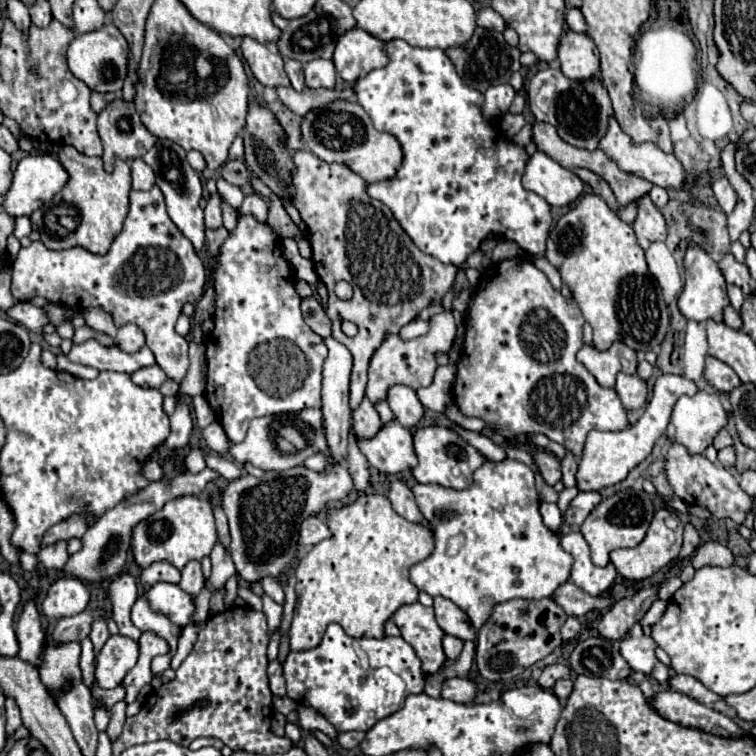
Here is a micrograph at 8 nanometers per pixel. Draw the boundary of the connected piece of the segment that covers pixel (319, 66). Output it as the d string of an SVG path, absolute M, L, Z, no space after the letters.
M318 58L308 62L304 68L304 76L308 88L334 88L336 84L336 68L332 60Z

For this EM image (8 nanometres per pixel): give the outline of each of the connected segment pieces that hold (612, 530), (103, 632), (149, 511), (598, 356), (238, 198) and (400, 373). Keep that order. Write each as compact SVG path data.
M620 490L614 496L602 500L592 512L590 516L584 520L584 524L580 526L582 536L586 538L590 552L592 552L592 562L596 566L606 566L610 562L610 552L618 550L618 548L634 548L638 546L644 536L646 530L652 522L654 516L654 504L652 498L646 492L634 492L634 490Z
M100 618L100 620L94 620L92 622L92 632L90 632L90 640L94 644L94 650L98 654L98 650L104 646L106 638L108 638L108 626L106 626L106 618Z
M206 468L200 474L184 472L176 478L172 478L170 482L168 480L166 482L152 482L140 494L130 496L124 502L116 504L94 526L90 526L86 530L86 534L82 536L82 550L68 558L68 562L62 566L62 572L68 576L76 576L84 582L104 582L108 578L118 576L126 564L126 556L128 556L128 550L132 544L132 526L136 526L136 522L142 522L144 518L152 516L156 512L156 508L162 508L166 502L166 492L174 492L174 496L188 496L188 494L198 496L200 492L204 492L206 484L216 480L218 476L220 474L212 468Z
M614 342L612 348L604 352L592 346L582 346L582 350L578 352L578 360L604 388L614 388L618 372L636 374L636 364L638 364L636 352L628 348L624 342Z
M218 180L218 192L226 198L226 202L228 204L232 204L234 208L238 208L240 204L242 204L242 200L244 200L244 194L242 194L242 190L238 188L238 186L234 186L234 184L228 184L226 180Z
M452 310L442 312L442 314L436 314L430 320L434 320L434 324L430 324L428 334L418 336L418 338L412 338L412 340L404 340L404 338L400 338L400 334L388 334L384 338L384 342L378 346L378 350L370 358L370 366L368 366L366 398L372 404L378 404L378 402L386 400L388 390L392 386L396 386L396 384L408 386L412 390L418 390L418 388L424 388L424 386L430 386L432 384L434 372L438 368L436 354L448 352L452 348L452 342L456 338L456 324L454 324Z

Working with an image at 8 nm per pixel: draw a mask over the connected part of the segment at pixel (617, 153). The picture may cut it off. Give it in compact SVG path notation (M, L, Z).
M614 118L608 120L608 130L606 130L604 138L600 138L598 148L600 148L610 160L614 160L620 170L624 170L624 172L628 172L628 174L636 174L636 176L640 176L640 178L646 178L646 180L650 180L650 182L656 184L656 186L662 186L662 188L666 188L666 190L678 190L678 188L682 188L682 184L684 184L684 168L682 168L682 164L676 160L674 154L662 152L662 150L660 150L656 144L652 144L652 142L634 144L632 138L628 138L628 134L624 134L624 132L620 130L620 126L618 126L618 122L616 122Z

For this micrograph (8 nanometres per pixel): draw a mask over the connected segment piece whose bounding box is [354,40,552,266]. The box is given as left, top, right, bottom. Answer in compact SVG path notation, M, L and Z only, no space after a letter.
M390 40L384 46L388 64L360 78L354 84L354 94L358 104L372 118L374 128L390 132L397 138L404 156L392 178L366 184L368 196L386 204L412 242L422 252L444 264L464 264L488 236L508 238L528 254L542 256L552 224L551 206L542 196L524 190L522 186L522 174L528 162L524 146L508 142L504 132L482 116L484 94L472 90L472 86L468 86L460 74L456 74L456 68L444 50L412 48L404 40Z

